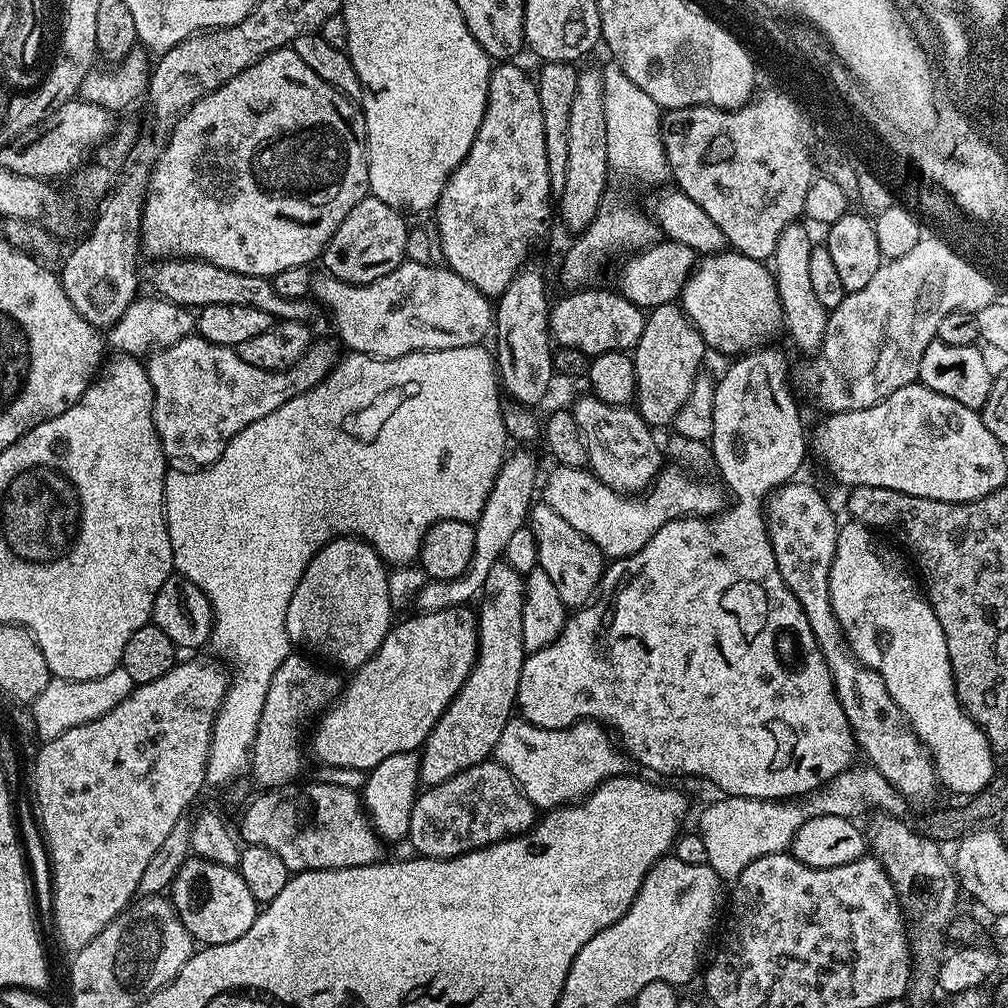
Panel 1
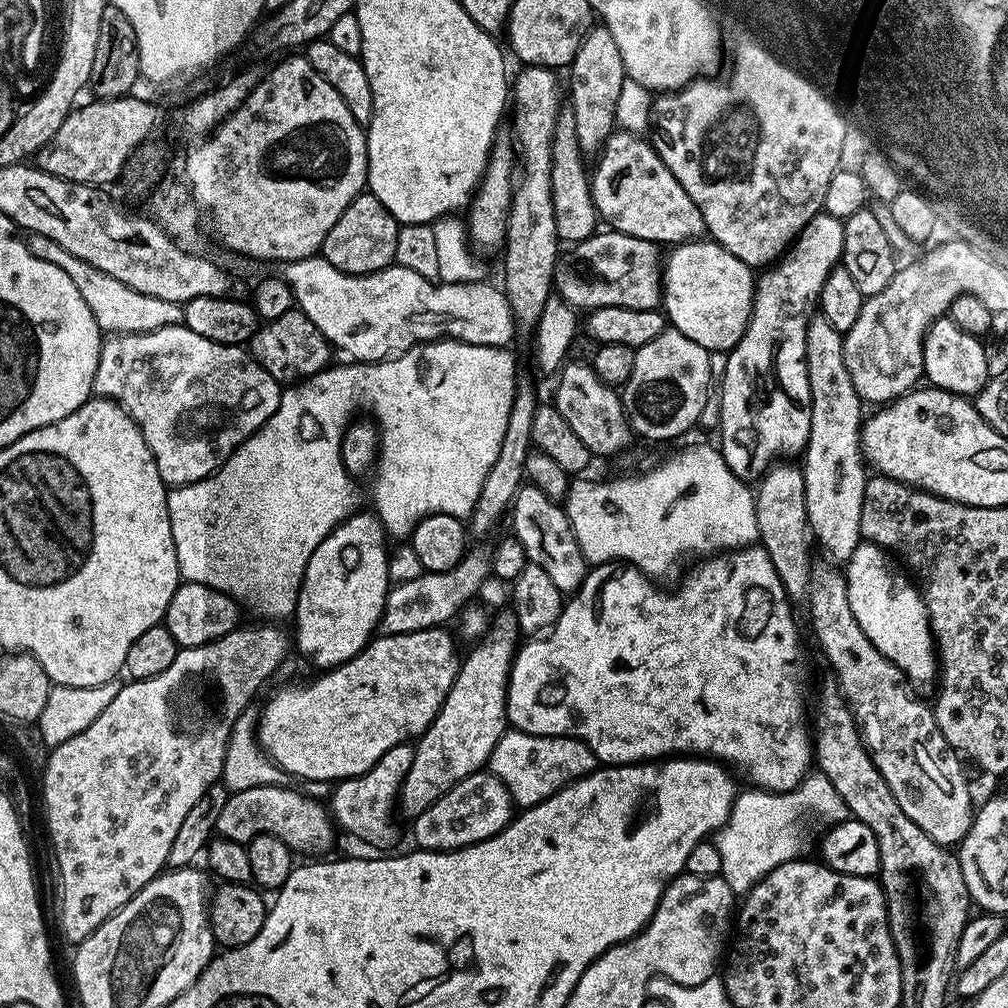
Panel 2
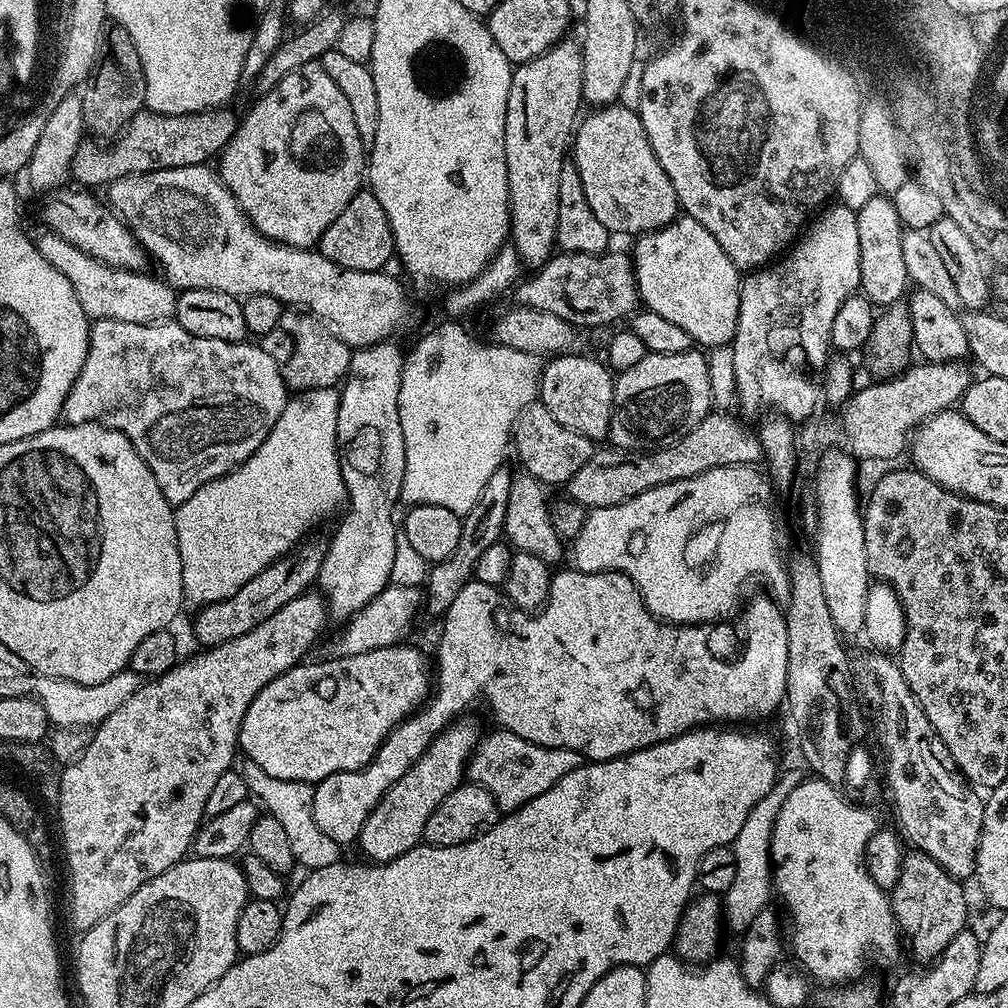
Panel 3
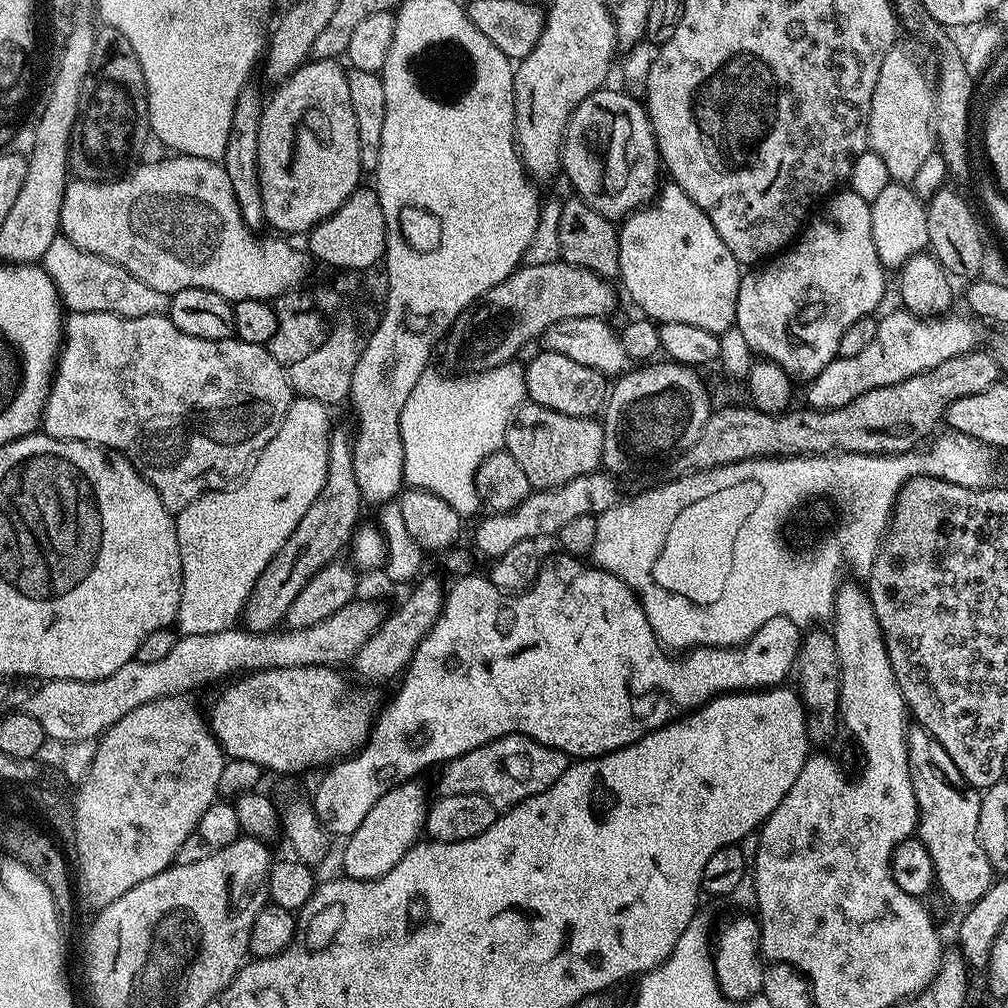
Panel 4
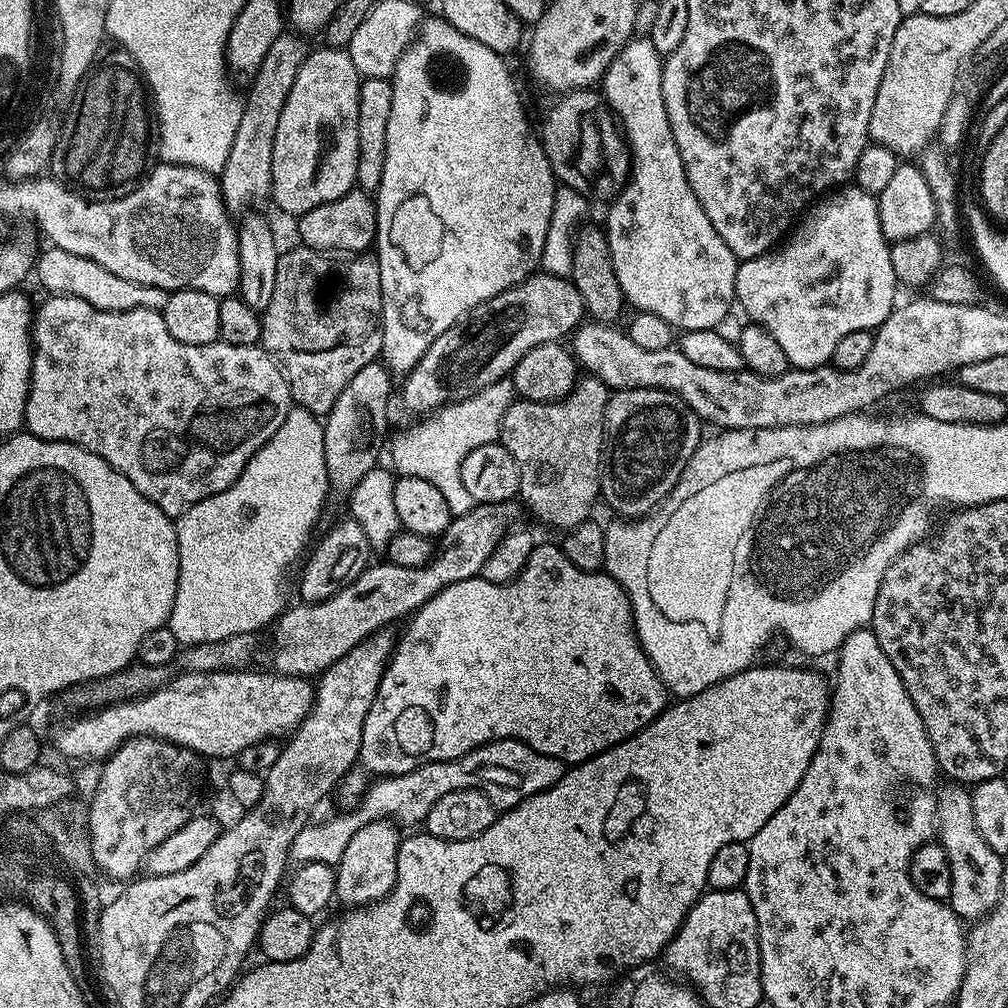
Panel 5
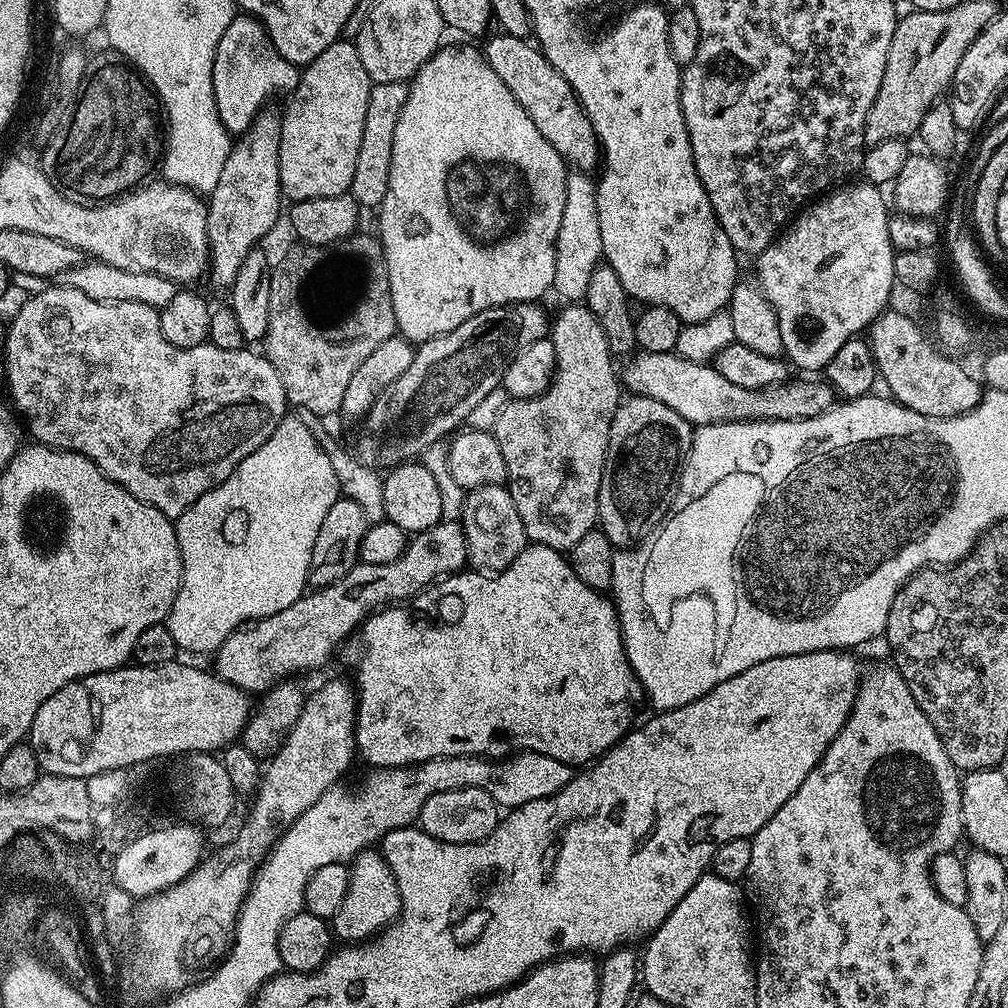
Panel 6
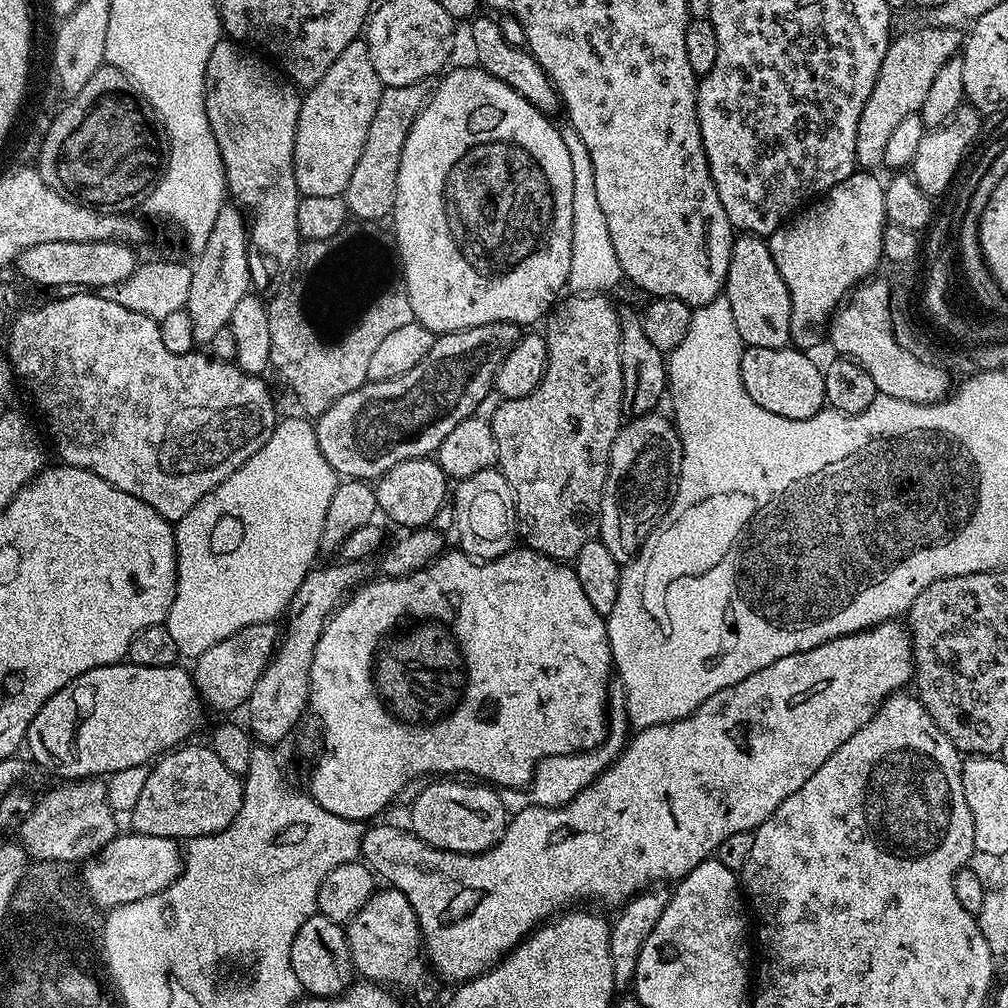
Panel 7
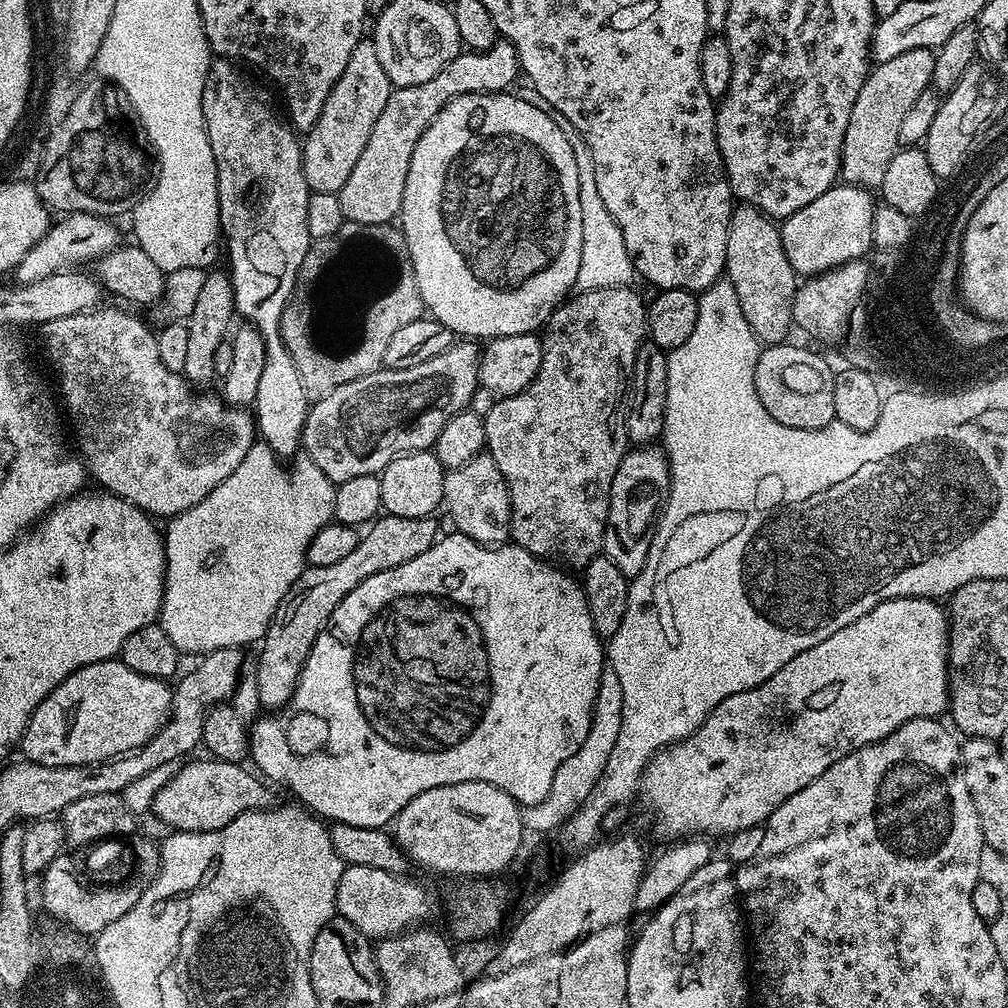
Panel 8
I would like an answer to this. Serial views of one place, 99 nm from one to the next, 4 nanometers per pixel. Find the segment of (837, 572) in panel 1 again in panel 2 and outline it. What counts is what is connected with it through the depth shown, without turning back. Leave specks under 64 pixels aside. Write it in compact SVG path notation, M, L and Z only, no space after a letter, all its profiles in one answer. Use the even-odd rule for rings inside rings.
M861 542L854 554L850 554L842 572L848 584L846 594L850 611L858 626L862 626L862 634L870 638L872 645L890 663L898 666L905 681L913 685L928 684L931 680L933 683L938 676L938 653L934 647L932 627L928 625L924 599L909 573L891 555L888 557L884 552L887 551L879 544Z

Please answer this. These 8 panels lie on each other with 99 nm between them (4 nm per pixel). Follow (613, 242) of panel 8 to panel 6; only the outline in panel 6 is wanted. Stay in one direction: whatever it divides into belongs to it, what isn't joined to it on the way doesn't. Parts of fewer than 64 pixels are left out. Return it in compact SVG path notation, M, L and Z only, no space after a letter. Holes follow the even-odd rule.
M569 171L566 178L566 206L562 209L562 226L558 226L552 292L560 295L564 302L583 301L590 286L590 274L594 274L603 255L602 230L598 230L596 180L589 173Z

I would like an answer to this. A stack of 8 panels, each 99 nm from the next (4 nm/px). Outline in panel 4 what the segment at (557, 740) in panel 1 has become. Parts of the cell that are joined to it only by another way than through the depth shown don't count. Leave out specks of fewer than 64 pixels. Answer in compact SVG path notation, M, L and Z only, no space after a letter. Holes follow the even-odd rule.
M503 736L478 750L470 750L443 765L437 793L440 796L454 794L479 794L494 805L497 810L513 808L518 802L534 794L542 794L568 769L570 757L545 744L534 742L529 736Z

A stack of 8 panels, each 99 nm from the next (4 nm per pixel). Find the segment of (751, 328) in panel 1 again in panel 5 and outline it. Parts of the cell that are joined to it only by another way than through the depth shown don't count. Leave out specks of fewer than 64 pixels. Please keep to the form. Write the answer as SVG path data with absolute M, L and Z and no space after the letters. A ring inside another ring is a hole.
M633 38L604 71L604 102L614 113L630 153L628 183L607 205L606 235L610 258L614 262L618 286L622 286L625 301L631 307L633 304L633 309L666 318L673 330L716 329L722 318L726 318L734 308L738 261L730 246L722 242L722 234L718 234L710 218L706 218L706 210L702 210L702 202L698 202L686 178L686 170L678 154L678 142L674 142L674 130L670 130L670 118L666 118L666 98L662 98L663 69L662 54L653 46L651 39Z

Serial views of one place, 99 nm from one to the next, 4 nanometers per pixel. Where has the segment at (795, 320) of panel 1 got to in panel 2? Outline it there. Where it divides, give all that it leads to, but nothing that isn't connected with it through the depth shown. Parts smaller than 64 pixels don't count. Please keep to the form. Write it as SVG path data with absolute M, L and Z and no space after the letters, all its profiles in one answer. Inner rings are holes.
M822 318L809 319L805 358L812 399L810 438L802 453L808 527L829 561L846 562L862 542L860 518L866 479L866 462L860 447L862 401L846 370L844 337L830 322Z

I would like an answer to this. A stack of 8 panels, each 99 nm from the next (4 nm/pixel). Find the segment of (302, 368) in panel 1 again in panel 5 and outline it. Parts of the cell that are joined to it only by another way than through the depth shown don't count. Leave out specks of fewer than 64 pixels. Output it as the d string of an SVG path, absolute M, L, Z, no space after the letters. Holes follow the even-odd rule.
M52 294L44 299L48 300L38 304L32 322L32 381L28 387L23 427L31 435L43 440L65 440L68 444L77 444L98 454L98 458L110 462L114 470L130 478L138 494L150 498L150 502L154 502L154 506L158 506L158 510L168 516L178 518L188 509L189 504L197 504L199 500L210 498L236 483L254 453L272 437L278 426L282 426L282 422L286 422L286 414L293 407L294 401L286 378L280 373L280 367L263 347L255 344L230 346L223 342L190 346L186 342L178 342L178 338L174 338L170 330L166 330L163 311L155 308L107 312L90 306L90 302L82 302L82 298L77 296Z

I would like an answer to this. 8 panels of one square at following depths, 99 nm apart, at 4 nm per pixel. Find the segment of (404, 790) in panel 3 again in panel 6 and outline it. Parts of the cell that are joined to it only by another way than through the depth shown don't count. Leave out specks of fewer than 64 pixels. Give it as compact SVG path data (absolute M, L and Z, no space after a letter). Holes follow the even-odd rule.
M376 850L359 852L351 861L348 873L348 890L342 906L332 915L330 927L337 941L351 946L367 942L380 935L400 914L398 882L383 855Z

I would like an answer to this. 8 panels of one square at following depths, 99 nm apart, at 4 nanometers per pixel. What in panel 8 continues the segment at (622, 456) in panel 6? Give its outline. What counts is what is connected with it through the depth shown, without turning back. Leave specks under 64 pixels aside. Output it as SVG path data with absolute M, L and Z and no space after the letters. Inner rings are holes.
M636 446L624 453L610 486L608 525L604 531L603 555L608 556L629 578L640 573L646 566L648 551L652 545L654 525L662 512L662 505L668 499L672 475L668 457L660 446Z

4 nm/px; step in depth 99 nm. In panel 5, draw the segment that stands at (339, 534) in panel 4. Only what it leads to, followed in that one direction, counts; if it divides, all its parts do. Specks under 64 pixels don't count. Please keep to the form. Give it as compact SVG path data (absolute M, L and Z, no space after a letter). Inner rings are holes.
M373 362L362 366L346 390L338 394L338 402L323 417L324 453L326 454L326 474L331 499L347 501L349 492L358 486L358 482L368 471L377 467L380 456L380 435L384 432L388 420L388 399L392 396L393 373L383 363Z

